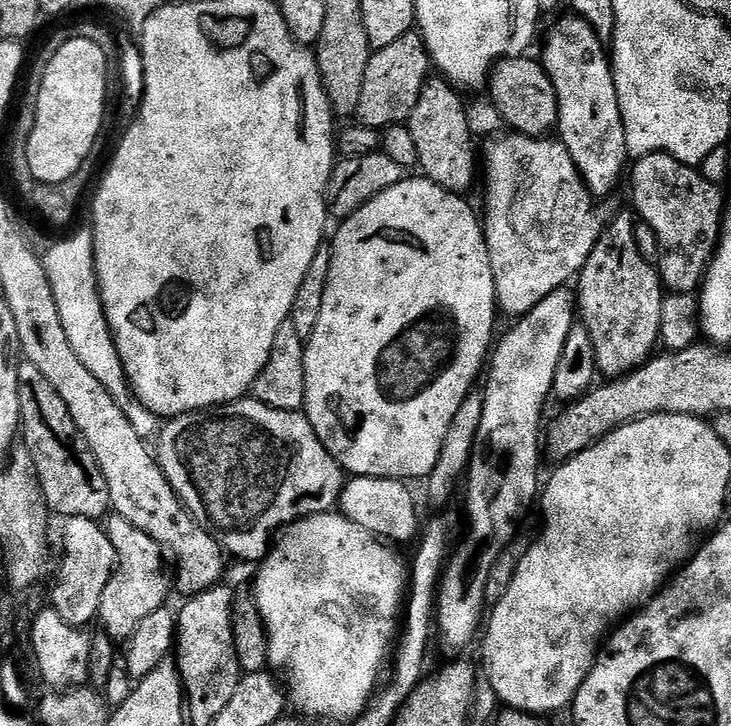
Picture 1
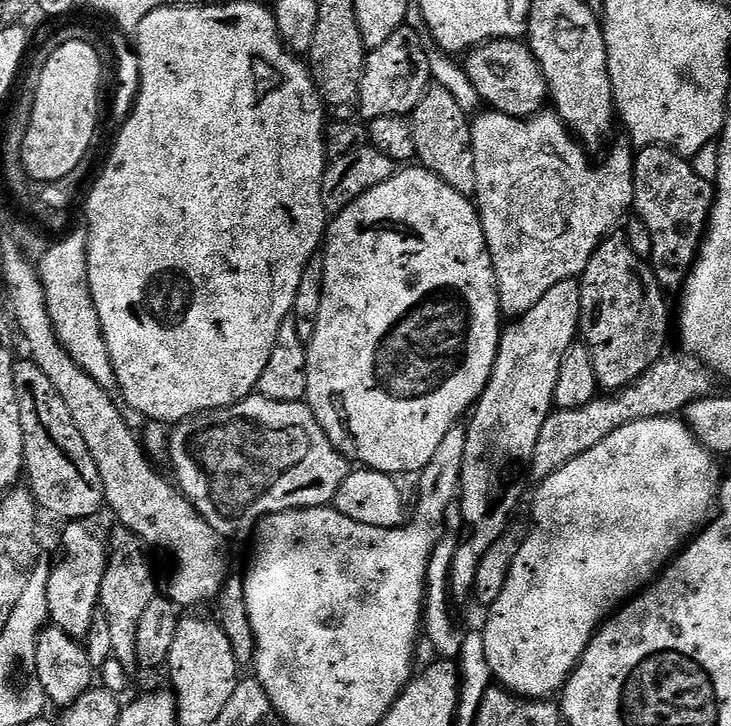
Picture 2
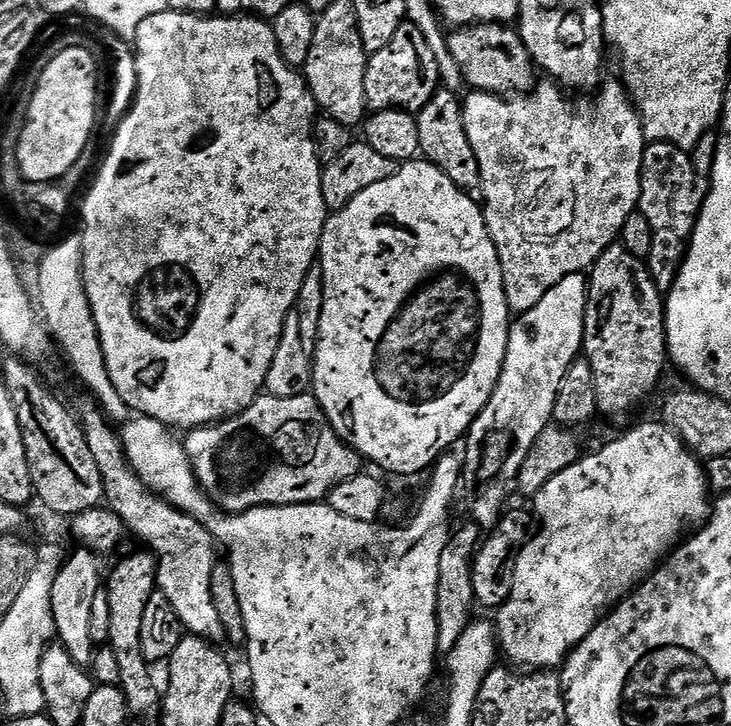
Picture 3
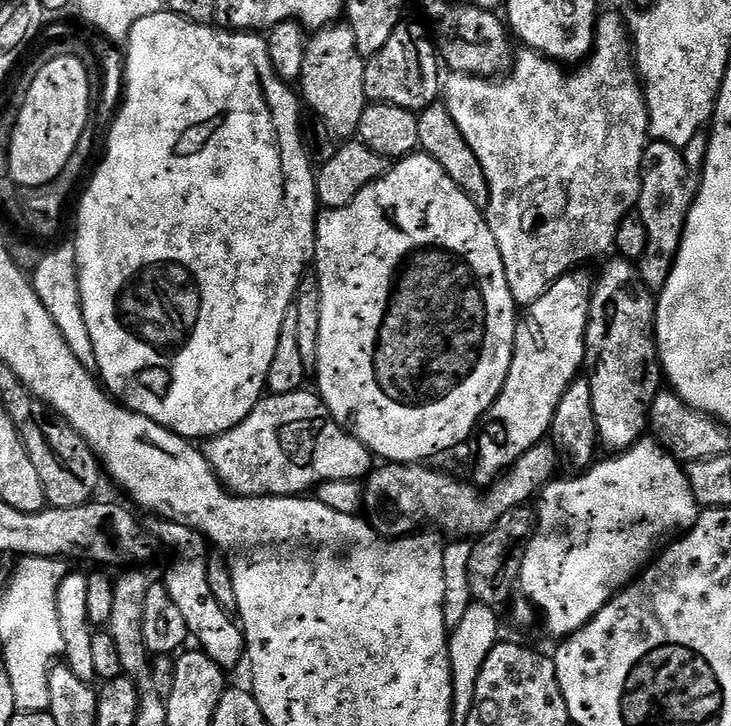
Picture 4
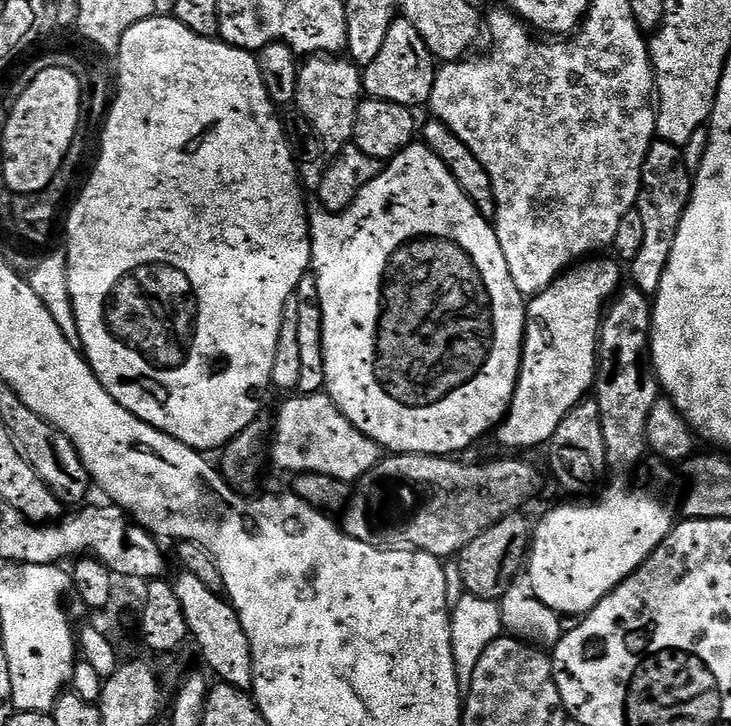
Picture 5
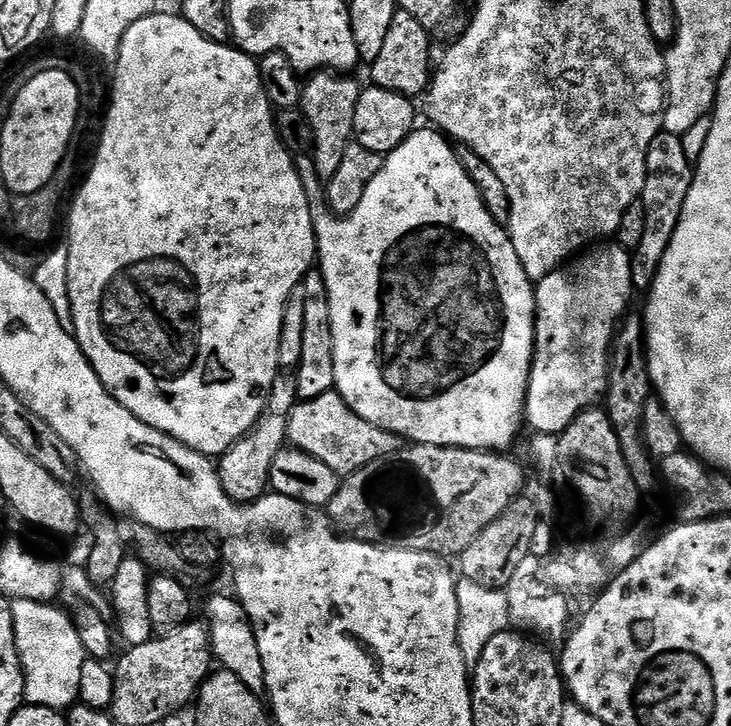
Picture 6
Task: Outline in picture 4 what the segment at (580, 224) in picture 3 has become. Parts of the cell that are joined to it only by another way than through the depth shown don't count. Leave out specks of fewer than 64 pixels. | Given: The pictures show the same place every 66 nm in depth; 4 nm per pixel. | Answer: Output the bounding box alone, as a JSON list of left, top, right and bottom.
[442,12,650,306]

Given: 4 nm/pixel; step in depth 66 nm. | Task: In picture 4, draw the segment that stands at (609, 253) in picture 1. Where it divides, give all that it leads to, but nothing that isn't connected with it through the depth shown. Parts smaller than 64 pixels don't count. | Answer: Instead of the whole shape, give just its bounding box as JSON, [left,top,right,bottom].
[584,258,662,454]

